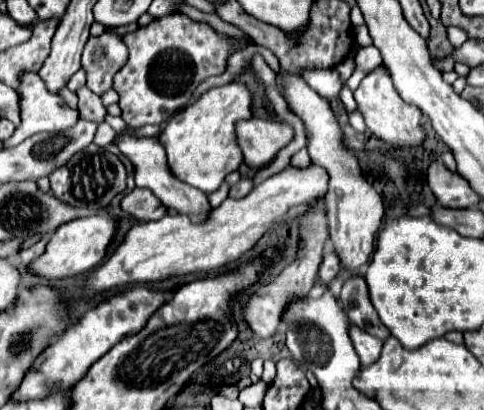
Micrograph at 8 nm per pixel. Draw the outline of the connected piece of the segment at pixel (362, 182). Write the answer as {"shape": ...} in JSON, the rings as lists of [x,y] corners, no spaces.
{"shape":[[[283,73],[281,83],[283,83],[283,95],[289,103],[289,109],[305,125],[307,151],[311,155],[311,161],[325,167],[327,173],[329,173],[325,209],[327,209],[327,219],[329,219],[329,233],[331,233],[331,239],[335,243],[341,265],[343,265],[345,273],[359,275],[361,265],[367,263],[367,259],[373,251],[375,233],[379,231],[381,219],[383,219],[383,213],[385,213],[381,195],[367,181],[367,177],[361,173],[363,169],[359,165],[359,159],[345,145],[343,129],[339,127],[329,101],[323,99],[315,89],[311,89],[301,75]]]}

